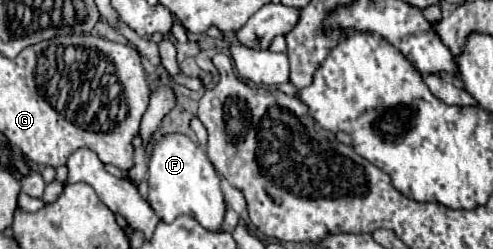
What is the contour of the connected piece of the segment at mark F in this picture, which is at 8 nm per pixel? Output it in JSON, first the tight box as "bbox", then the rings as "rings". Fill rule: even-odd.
{"bbox":[148,133,226,231],"rings":[[[168,133],[154,143],[148,163],[148,203],[156,215],[172,223],[178,215],[192,215],[202,227],[218,231],[226,213],[220,177],[206,157],[206,151],[182,133]]]}

